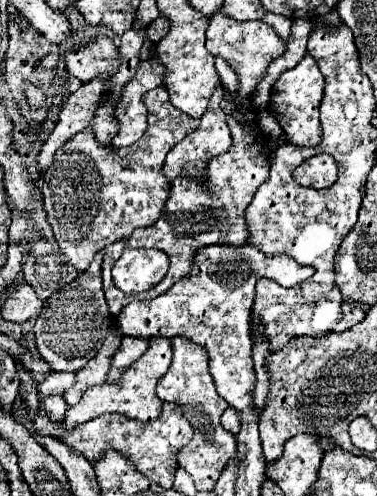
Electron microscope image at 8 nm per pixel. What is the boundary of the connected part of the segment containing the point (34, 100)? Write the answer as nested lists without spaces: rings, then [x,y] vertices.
[[[35,87],[25,89],[25,95],[27,95],[27,101],[29,101],[29,105],[33,109],[39,109],[43,105],[43,101],[45,101],[45,95],[41,93],[41,89],[35,89]]]

